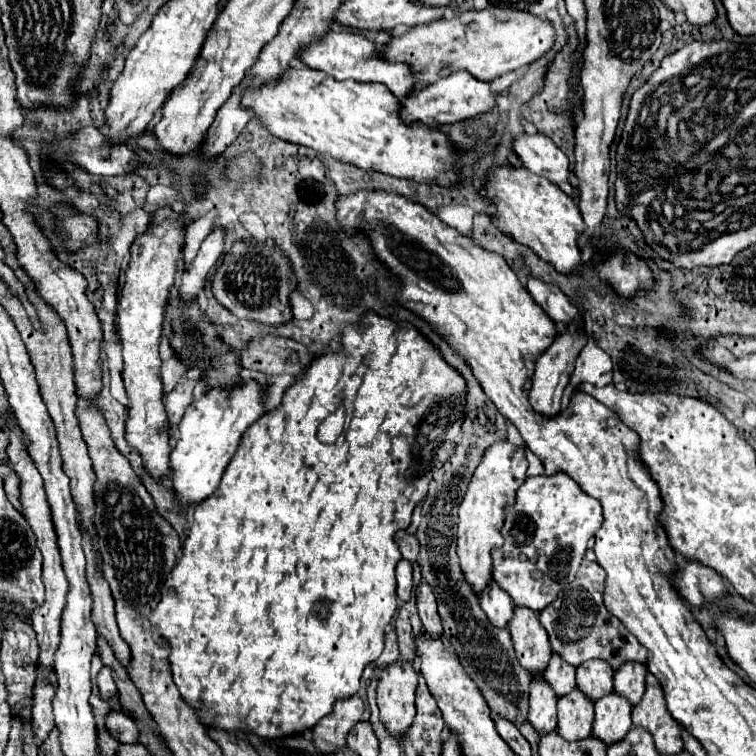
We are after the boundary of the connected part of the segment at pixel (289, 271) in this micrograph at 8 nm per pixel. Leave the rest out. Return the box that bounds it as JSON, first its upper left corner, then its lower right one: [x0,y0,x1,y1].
[211,240,297,326]

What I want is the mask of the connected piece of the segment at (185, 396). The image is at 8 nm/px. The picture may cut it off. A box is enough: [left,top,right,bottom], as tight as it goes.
[165,378,195,430]

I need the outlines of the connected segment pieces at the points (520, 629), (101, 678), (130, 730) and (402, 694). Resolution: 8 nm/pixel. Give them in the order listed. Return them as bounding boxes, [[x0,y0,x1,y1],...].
[[509,608,553,674],[97,666,117,700],[105,710,137,744],[377,660,419,740]]

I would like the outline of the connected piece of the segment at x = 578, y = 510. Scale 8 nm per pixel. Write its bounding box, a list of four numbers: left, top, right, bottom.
[493,474,601,612]

